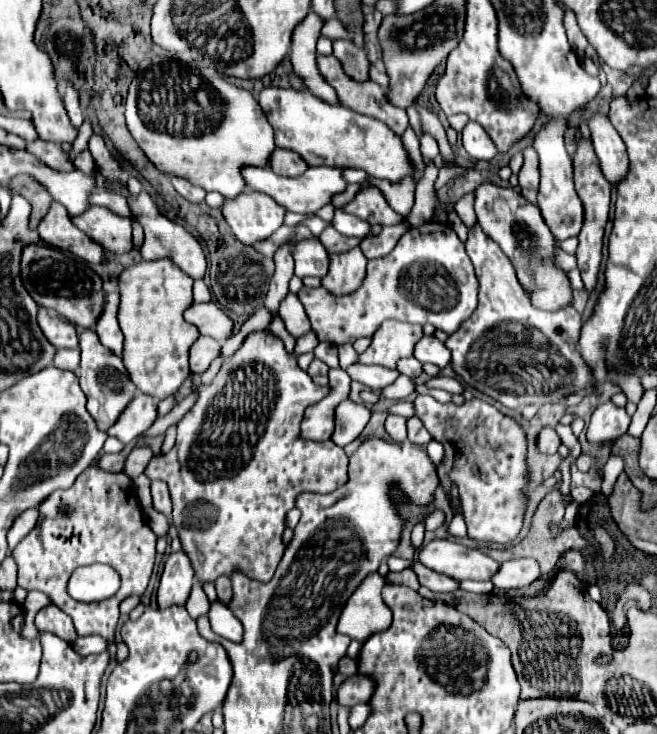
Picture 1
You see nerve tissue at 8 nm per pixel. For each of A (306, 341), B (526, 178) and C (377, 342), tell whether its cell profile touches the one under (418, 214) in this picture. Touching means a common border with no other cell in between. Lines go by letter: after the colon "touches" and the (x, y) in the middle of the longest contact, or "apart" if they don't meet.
A: apart
B: apart
C: apart

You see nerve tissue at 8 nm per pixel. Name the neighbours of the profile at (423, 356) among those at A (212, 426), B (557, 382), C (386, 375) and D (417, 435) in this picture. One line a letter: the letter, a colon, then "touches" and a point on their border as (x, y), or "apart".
A: apart
B: touches (449, 351)
C: apart
D: apart

